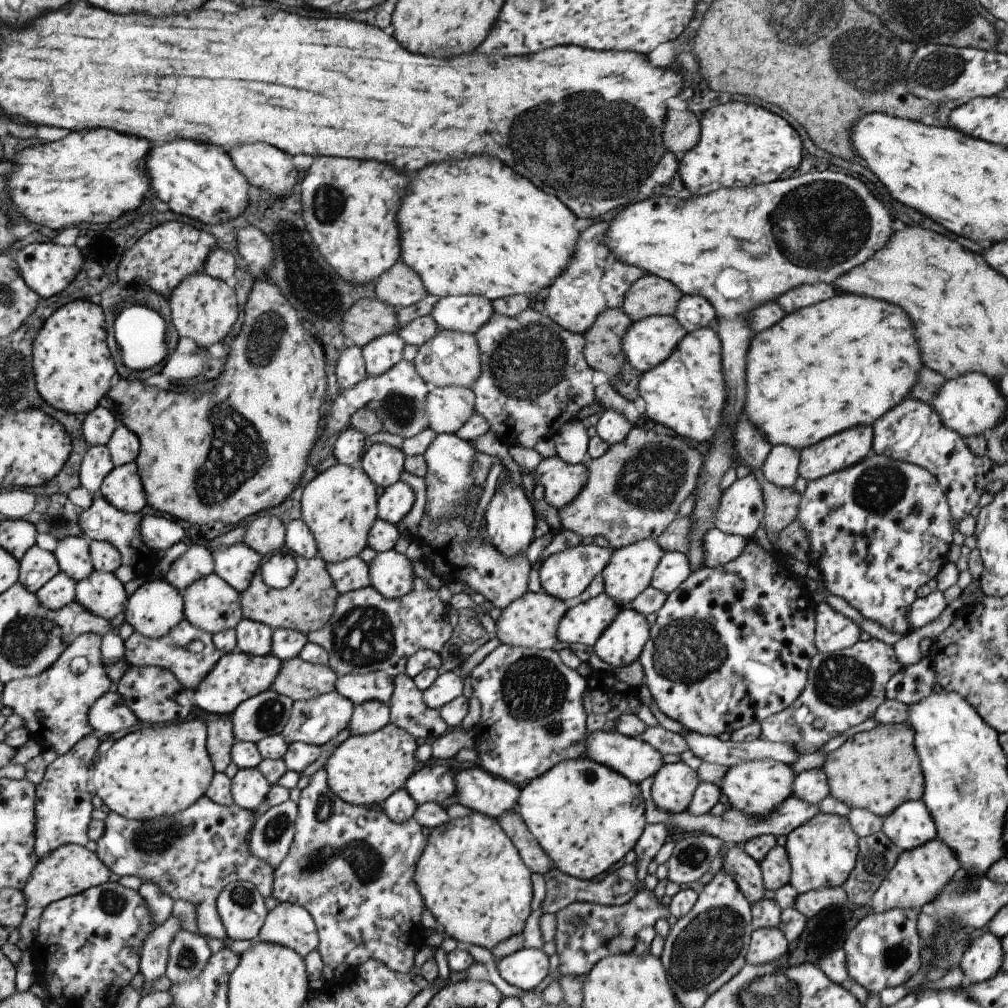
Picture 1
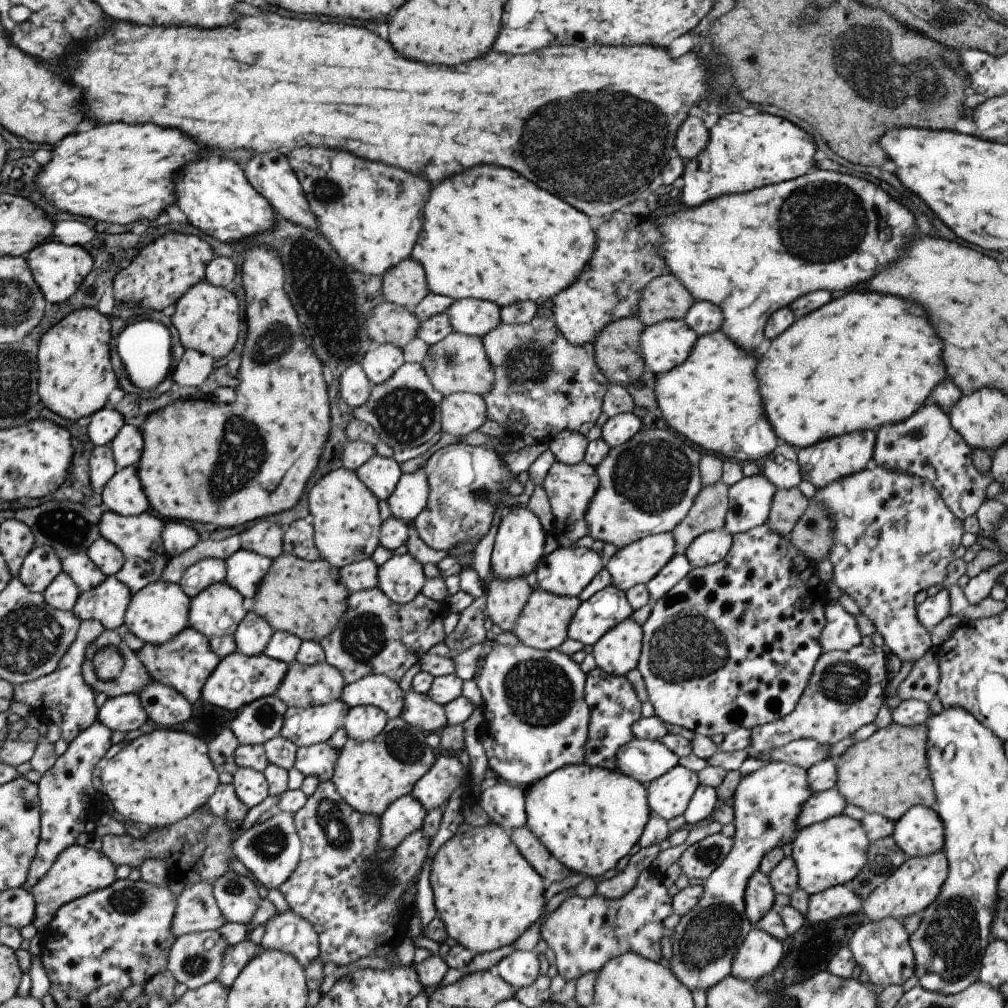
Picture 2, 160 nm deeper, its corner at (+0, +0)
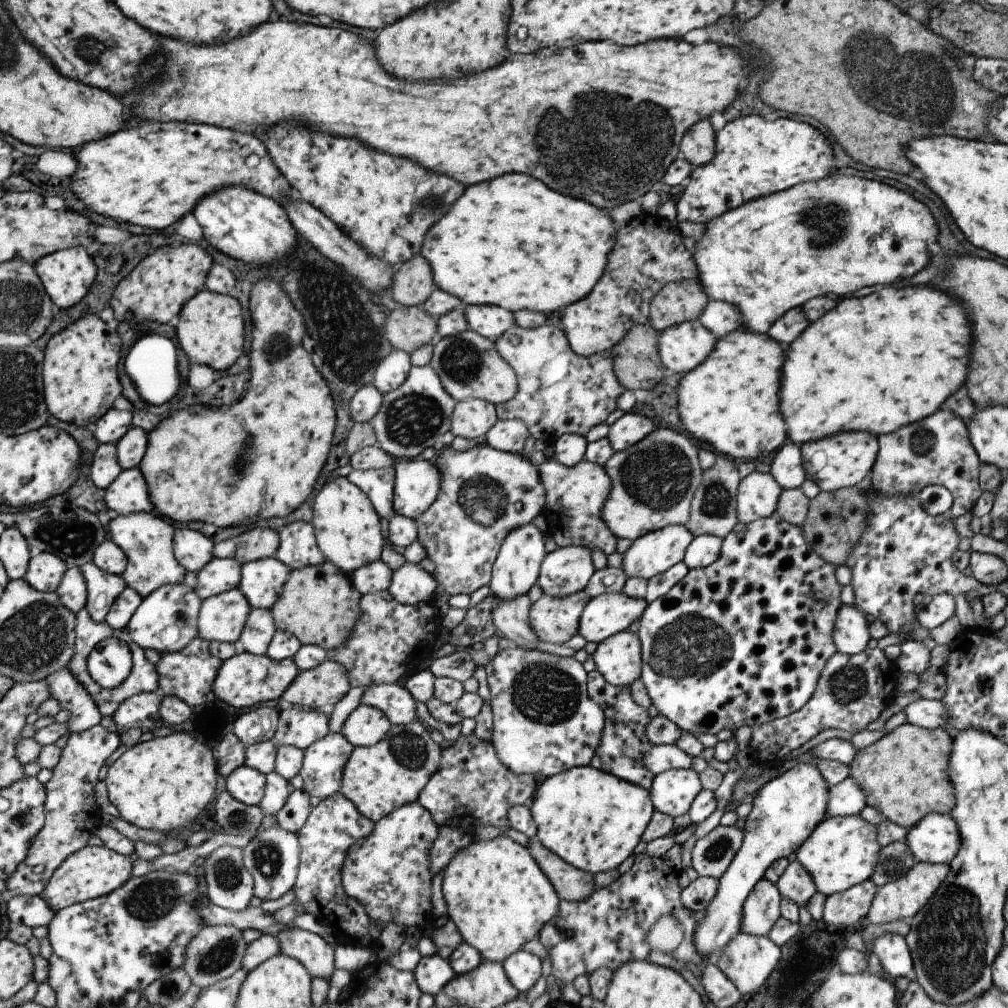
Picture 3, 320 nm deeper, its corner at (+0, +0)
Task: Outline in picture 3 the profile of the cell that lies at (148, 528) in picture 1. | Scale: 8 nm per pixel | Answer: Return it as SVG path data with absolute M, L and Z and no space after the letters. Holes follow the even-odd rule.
M174 527L172 537L173 557L185 570L197 573L212 560L213 548L214 544L211 538L183 527Z

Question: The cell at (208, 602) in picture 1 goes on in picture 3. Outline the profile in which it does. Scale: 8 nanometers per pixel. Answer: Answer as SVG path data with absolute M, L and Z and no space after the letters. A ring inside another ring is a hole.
M237 589L227 590L201 600L197 612L197 636L205 641L237 644L249 604Z

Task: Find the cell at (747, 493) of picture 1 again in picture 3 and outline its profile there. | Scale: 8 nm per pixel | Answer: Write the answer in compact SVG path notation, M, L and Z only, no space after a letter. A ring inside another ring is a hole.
M751 472L740 480L735 498L737 523L749 524L773 515L782 489L769 473Z

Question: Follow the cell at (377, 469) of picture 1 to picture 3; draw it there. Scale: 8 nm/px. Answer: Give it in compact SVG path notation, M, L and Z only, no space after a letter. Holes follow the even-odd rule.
M384 467L370 470L351 470L346 480L357 486L367 496L379 519L390 518L394 514L394 468Z

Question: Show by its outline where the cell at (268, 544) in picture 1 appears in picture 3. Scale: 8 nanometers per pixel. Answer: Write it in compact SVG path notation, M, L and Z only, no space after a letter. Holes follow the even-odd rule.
M257 527L233 539L233 559L241 566L250 561L274 557L278 548L278 534L269 528Z

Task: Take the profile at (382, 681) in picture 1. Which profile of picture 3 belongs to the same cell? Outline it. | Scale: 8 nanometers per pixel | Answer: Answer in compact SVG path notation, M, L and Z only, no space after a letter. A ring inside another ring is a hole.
M397 683L367 687L359 703L377 708L390 725L405 727L416 718L415 700L404 686Z

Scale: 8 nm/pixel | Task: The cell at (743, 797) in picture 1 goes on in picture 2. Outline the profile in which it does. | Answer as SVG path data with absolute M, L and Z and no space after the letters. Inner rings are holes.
M771 761L745 776L740 776L739 784L731 796L733 798L731 808L734 812L732 823L735 826L735 836L732 838L731 849L721 864L703 882L703 892L701 892L701 898L697 904L686 914L680 916L677 926L668 932L671 943L670 972L675 976L675 980L681 982L689 992L693 988L709 990L719 980L731 974L731 960L733 960L737 948L741 946L741 942L745 940L745 936L752 929L745 912L743 912L745 884L747 884L749 876L758 870L759 860L767 850L771 850L773 846L781 846L785 842L793 841L793 834L801 830L797 826L801 806L812 793L807 786L805 770L795 764Z

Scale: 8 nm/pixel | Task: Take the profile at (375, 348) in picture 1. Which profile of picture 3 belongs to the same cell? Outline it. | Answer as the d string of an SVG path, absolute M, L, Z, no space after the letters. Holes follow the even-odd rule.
M400 349L392 350L374 370L374 388L381 394L398 388L405 381L410 368L410 355Z

